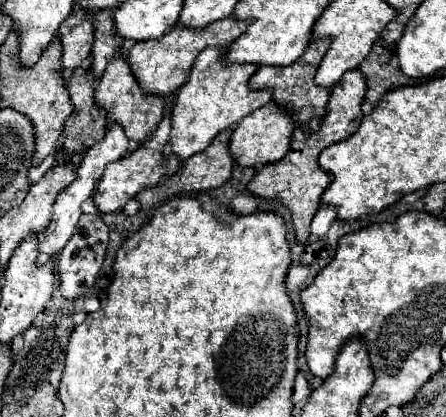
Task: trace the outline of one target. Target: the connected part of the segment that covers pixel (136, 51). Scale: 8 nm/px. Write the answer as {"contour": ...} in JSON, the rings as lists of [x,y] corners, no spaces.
{"contour":[[[234,18],[212,22],[204,30],[186,30],[184,26],[176,24],[170,34],[164,34],[156,42],[136,42],[128,52],[128,64],[144,94],[166,96],[176,92],[186,82],[192,62],[206,46],[228,48],[236,38],[242,36],[242,30],[246,30],[246,22],[234,22]]]}

